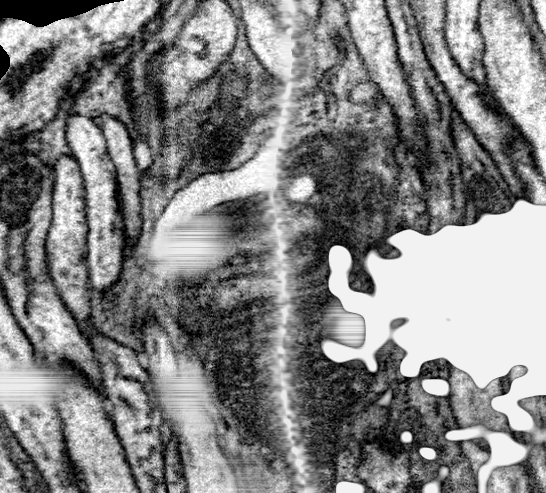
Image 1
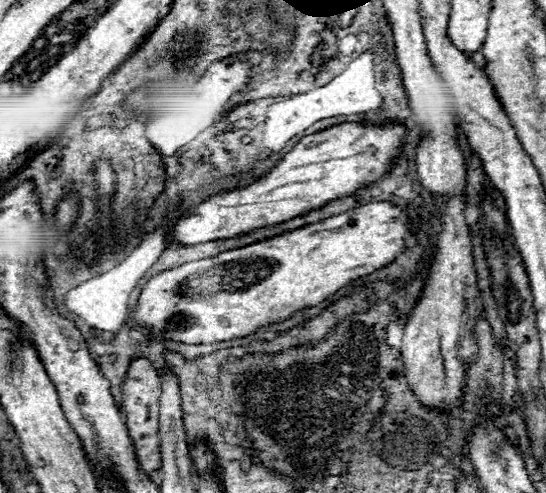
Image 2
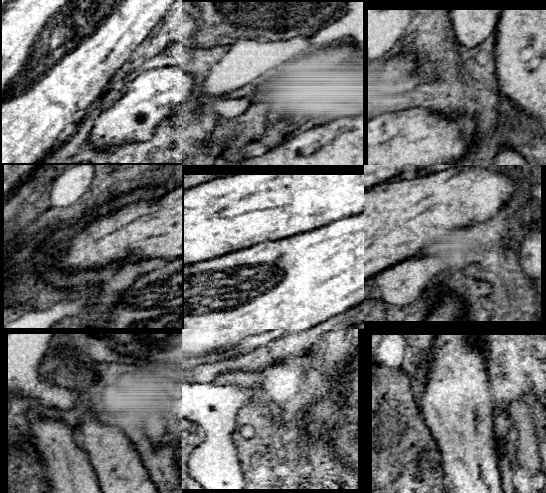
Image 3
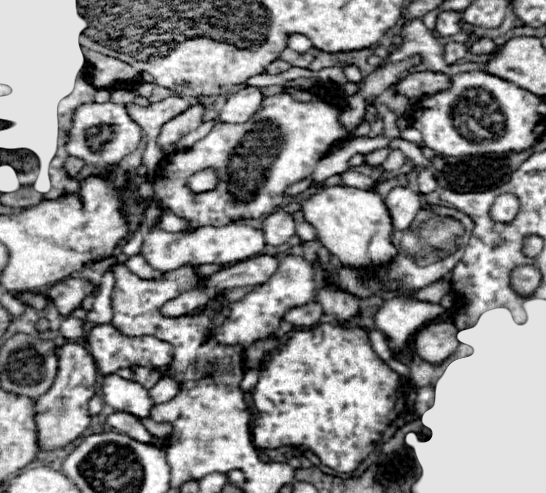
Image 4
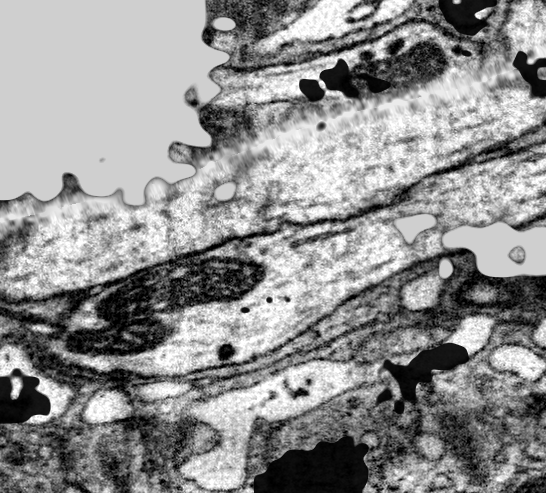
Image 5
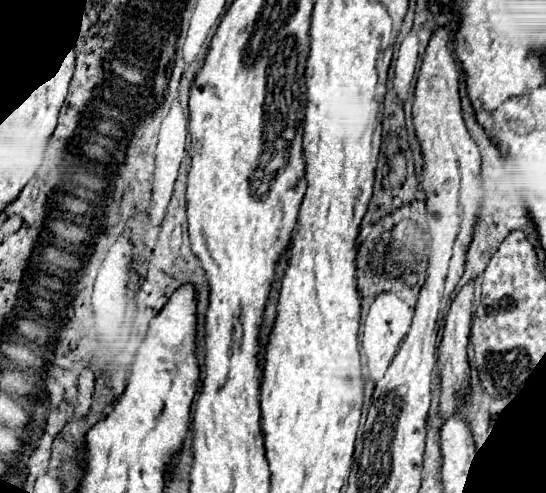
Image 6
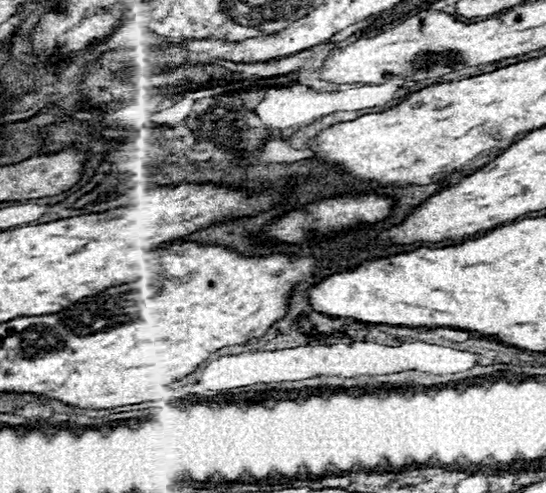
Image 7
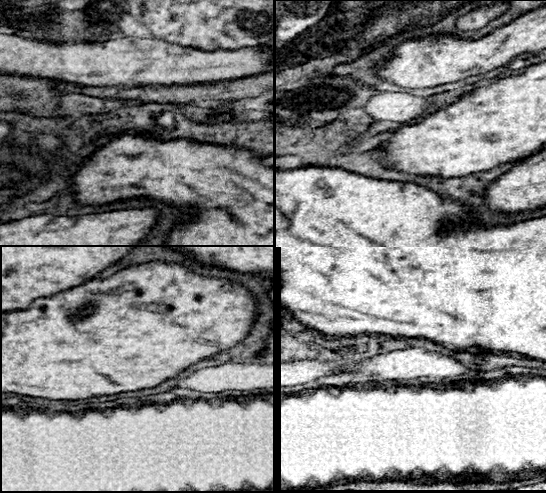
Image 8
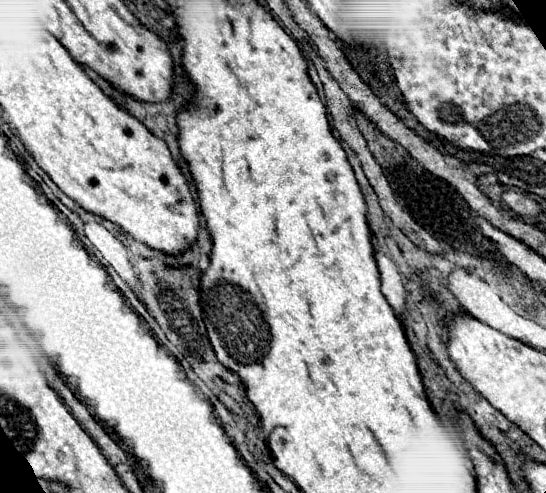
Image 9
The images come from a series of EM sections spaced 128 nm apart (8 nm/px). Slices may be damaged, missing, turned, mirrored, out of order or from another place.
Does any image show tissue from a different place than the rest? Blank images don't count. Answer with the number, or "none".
4

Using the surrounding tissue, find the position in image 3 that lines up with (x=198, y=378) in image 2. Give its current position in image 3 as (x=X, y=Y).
(x=192, y=373)

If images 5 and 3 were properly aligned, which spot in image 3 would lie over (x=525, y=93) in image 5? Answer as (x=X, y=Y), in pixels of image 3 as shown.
(x=523, y=106)

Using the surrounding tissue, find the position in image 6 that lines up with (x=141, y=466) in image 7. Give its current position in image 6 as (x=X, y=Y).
(x=133, y=37)

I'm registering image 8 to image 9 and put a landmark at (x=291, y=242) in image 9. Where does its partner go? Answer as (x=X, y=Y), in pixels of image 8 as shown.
(x=281, y=229)

